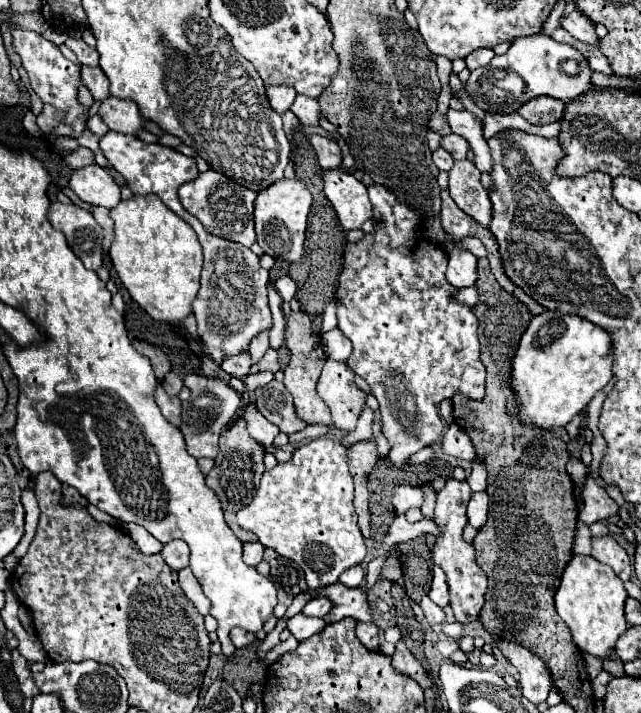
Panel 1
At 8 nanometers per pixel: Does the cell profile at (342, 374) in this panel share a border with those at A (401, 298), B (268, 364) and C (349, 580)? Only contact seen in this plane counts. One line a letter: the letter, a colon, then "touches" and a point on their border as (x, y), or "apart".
A: touches (350, 368)
B: apart
C: apart

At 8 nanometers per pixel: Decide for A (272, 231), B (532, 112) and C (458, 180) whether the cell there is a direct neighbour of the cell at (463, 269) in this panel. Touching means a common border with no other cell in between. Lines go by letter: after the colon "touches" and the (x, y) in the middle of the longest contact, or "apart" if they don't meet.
A: apart
B: apart
C: apart

